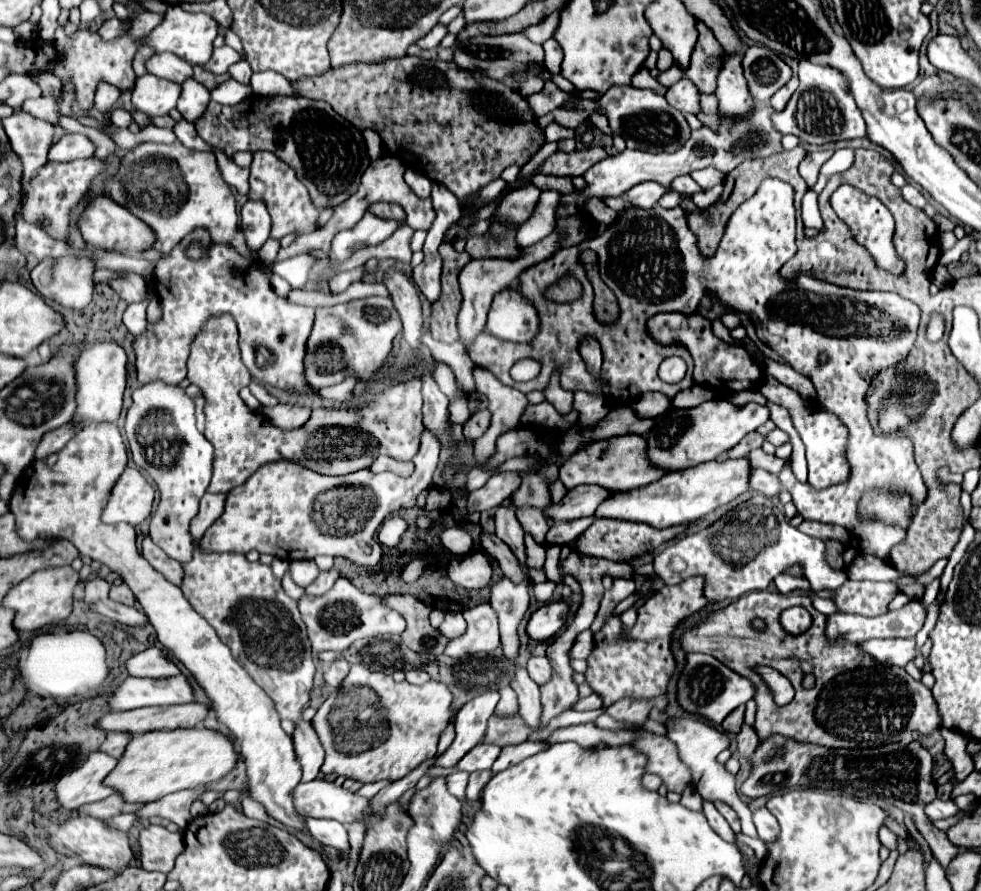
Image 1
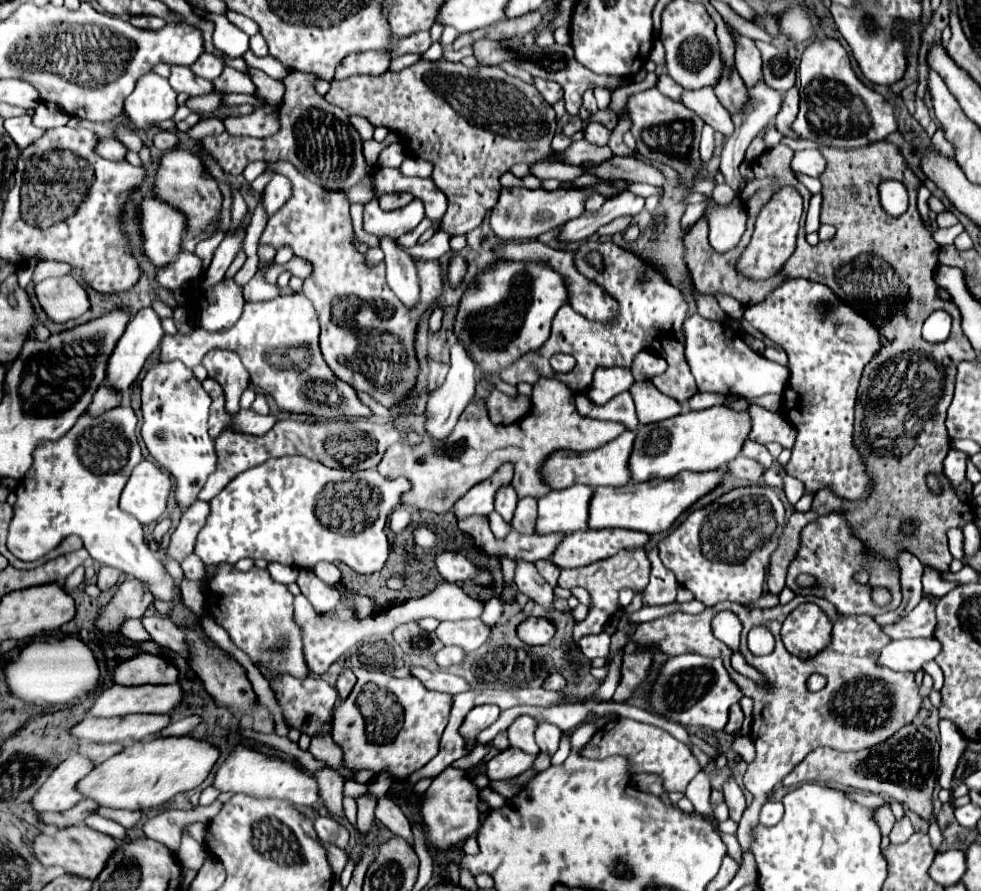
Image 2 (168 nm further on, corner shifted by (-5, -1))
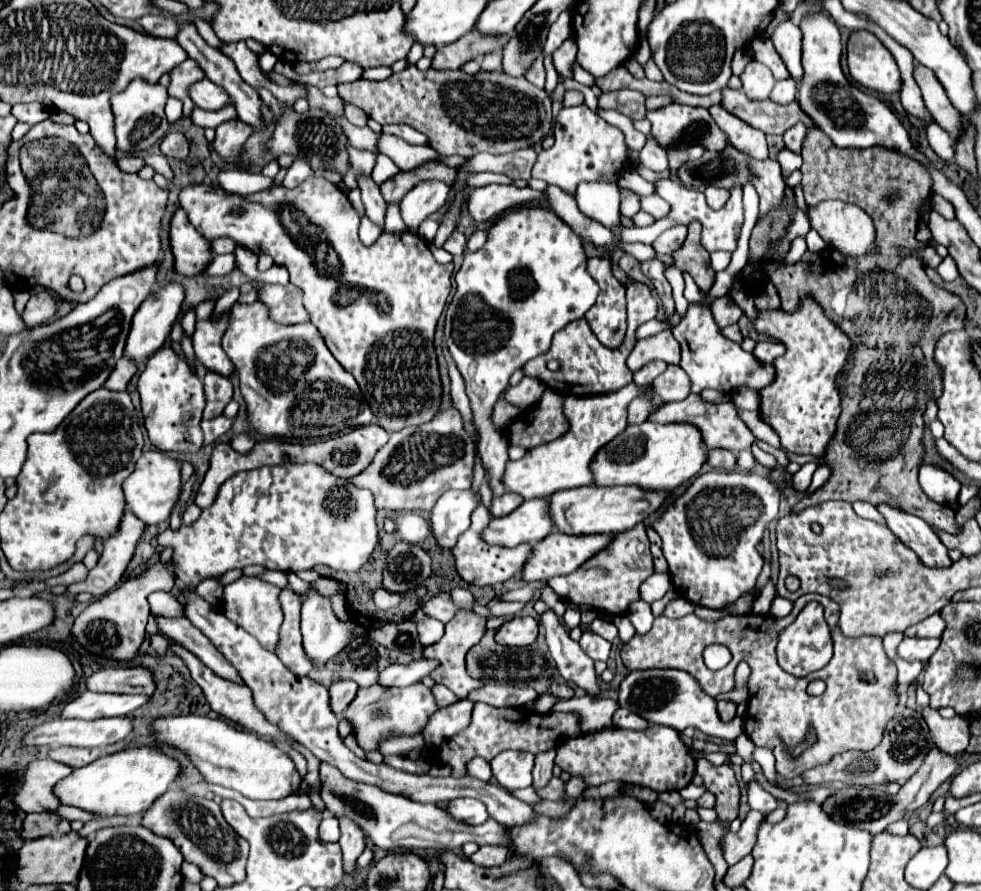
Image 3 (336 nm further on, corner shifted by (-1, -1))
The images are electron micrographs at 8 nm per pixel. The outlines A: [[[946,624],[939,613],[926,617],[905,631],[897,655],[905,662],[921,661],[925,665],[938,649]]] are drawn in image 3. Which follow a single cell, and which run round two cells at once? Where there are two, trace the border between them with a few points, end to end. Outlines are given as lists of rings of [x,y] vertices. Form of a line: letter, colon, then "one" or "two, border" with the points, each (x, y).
A: two, border (905, 636), (923, 637), (940, 638)

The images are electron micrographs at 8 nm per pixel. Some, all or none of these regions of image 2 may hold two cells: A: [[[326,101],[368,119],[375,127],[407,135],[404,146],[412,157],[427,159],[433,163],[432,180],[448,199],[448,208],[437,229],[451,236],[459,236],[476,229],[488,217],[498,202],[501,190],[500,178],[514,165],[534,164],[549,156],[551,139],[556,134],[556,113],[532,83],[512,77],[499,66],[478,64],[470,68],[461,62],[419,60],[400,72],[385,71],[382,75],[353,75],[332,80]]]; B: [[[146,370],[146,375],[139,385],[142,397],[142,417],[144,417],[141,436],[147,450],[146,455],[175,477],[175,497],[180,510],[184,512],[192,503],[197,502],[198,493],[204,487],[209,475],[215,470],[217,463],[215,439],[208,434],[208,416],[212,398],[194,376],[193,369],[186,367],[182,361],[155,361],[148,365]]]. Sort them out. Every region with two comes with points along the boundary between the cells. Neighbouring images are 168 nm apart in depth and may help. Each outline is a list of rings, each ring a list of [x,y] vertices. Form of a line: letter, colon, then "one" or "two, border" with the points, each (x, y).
A: one
B: one

